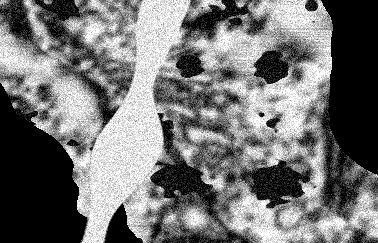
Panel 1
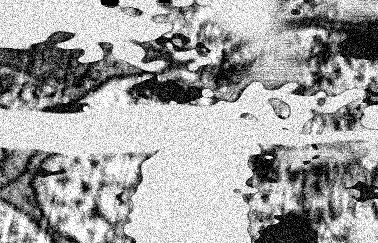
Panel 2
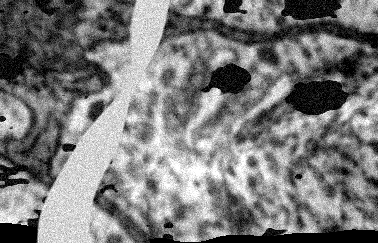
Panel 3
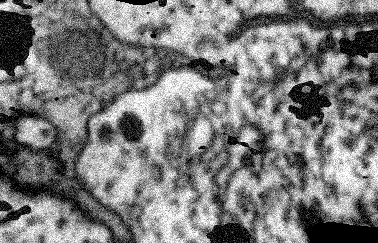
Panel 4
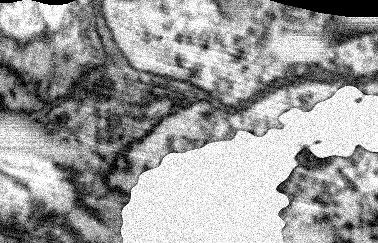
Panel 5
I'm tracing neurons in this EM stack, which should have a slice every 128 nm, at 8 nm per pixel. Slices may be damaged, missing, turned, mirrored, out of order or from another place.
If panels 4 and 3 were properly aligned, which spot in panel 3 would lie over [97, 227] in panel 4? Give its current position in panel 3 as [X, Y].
[114, 234]

